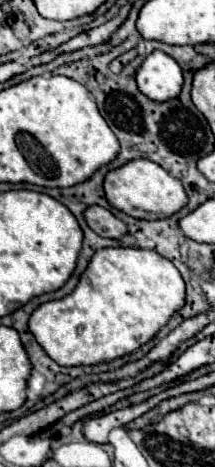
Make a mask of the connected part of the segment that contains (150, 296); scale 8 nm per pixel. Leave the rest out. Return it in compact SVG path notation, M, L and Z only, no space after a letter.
M103 248L91 258L77 288L63 300L41 304L29 318L29 330L43 350L61 366L93 366L133 354L157 336L169 318L185 306L185 282L179 270L155 250L141 248Z

